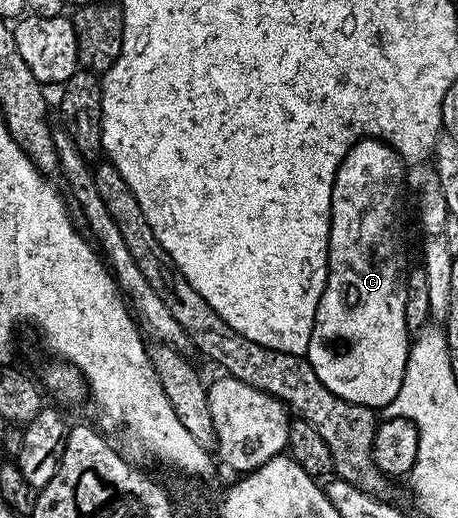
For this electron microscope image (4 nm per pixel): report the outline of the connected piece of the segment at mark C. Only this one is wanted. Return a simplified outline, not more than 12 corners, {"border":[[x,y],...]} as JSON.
{"border":[[355,140],[305,355],[381,410],[412,339],[399,149]]}

